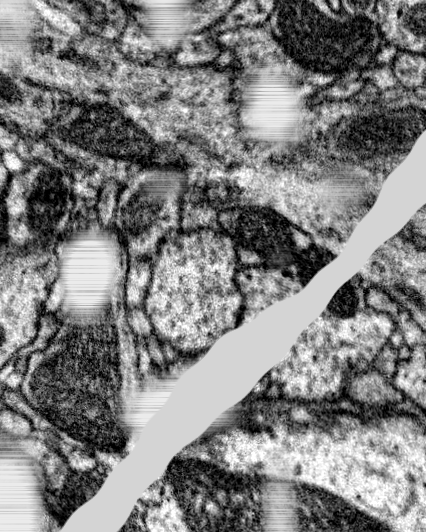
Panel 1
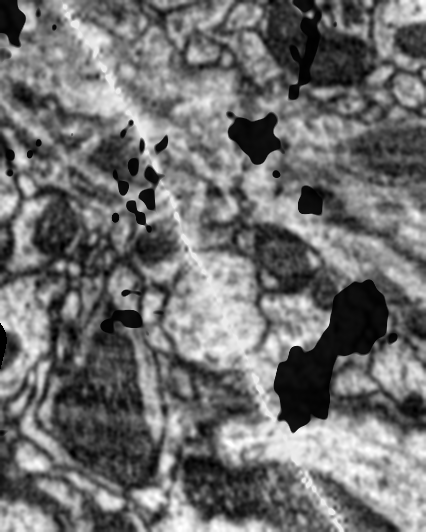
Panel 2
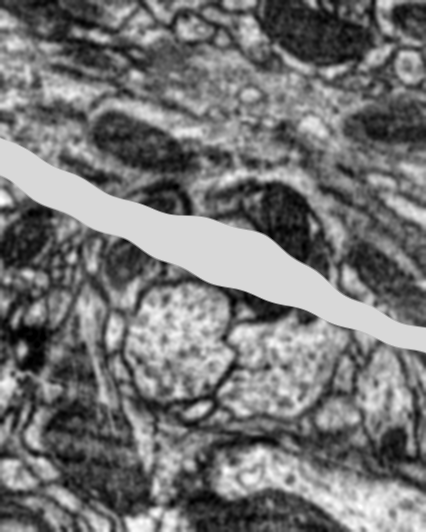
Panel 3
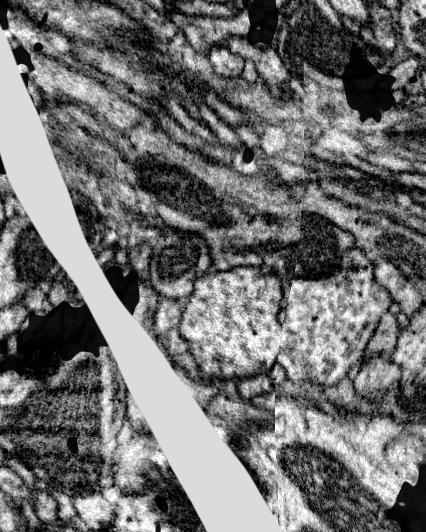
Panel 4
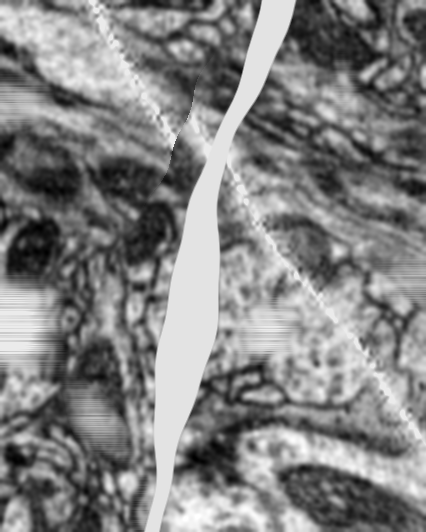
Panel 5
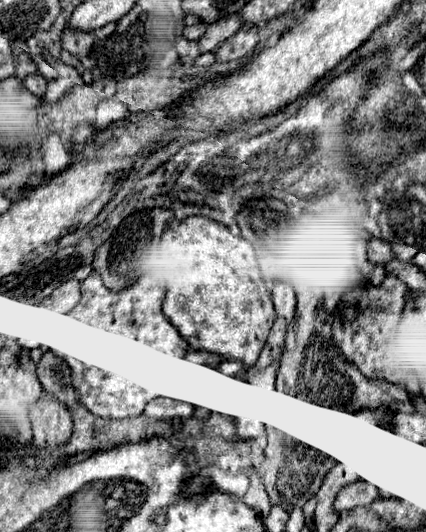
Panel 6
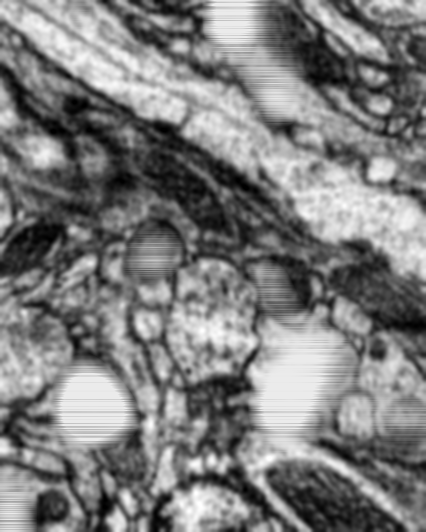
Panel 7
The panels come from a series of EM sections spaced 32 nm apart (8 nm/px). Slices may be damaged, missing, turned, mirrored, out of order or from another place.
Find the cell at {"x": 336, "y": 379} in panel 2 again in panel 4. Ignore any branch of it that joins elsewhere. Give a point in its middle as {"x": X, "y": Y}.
{"x": 373, "y": 377}

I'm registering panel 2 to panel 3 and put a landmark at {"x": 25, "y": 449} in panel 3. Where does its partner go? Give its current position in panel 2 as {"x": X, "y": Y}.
{"x": 36, "y": 430}

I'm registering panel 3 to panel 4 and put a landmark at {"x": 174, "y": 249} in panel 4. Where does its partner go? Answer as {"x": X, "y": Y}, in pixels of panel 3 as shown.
{"x": 124, "y": 248}

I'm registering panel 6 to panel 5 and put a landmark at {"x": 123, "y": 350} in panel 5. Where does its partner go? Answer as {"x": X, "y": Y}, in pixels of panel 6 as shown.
{"x": 295, "y": 339}

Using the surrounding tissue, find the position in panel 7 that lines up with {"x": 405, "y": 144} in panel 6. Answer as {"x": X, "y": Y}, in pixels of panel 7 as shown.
{"x": 46, "y": 176}

